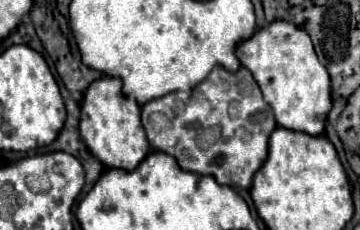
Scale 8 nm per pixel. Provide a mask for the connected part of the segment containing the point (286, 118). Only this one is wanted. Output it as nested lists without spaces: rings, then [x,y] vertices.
[[[274,21],[256,31],[248,41],[240,43],[236,57],[262,89],[264,101],[272,109],[276,123],[284,129],[322,135],[326,117],[332,109],[330,77],[314,53],[308,33],[288,21]]]

